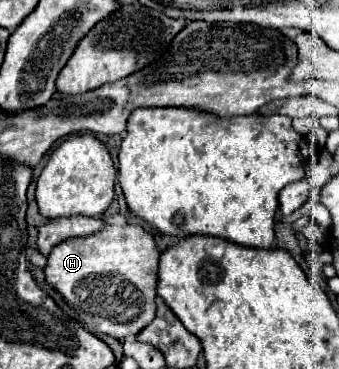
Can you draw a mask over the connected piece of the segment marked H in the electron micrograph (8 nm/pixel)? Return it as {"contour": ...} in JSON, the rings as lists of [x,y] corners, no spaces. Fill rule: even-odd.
{"contour":[[[104,226],[100,232],[86,236],[86,238],[74,238],[60,242],[54,246],[54,250],[48,256],[48,264],[44,268],[46,282],[56,288],[64,300],[74,308],[78,314],[78,320],[82,326],[92,328],[92,332],[108,334],[116,340],[126,340],[126,338],[136,338],[136,334],[148,326],[154,320],[156,312],[156,282],[158,282],[158,256],[160,252],[156,250],[152,234],[148,234],[140,226]],[[100,280],[106,280],[104,292],[96,292],[96,284]]]}

